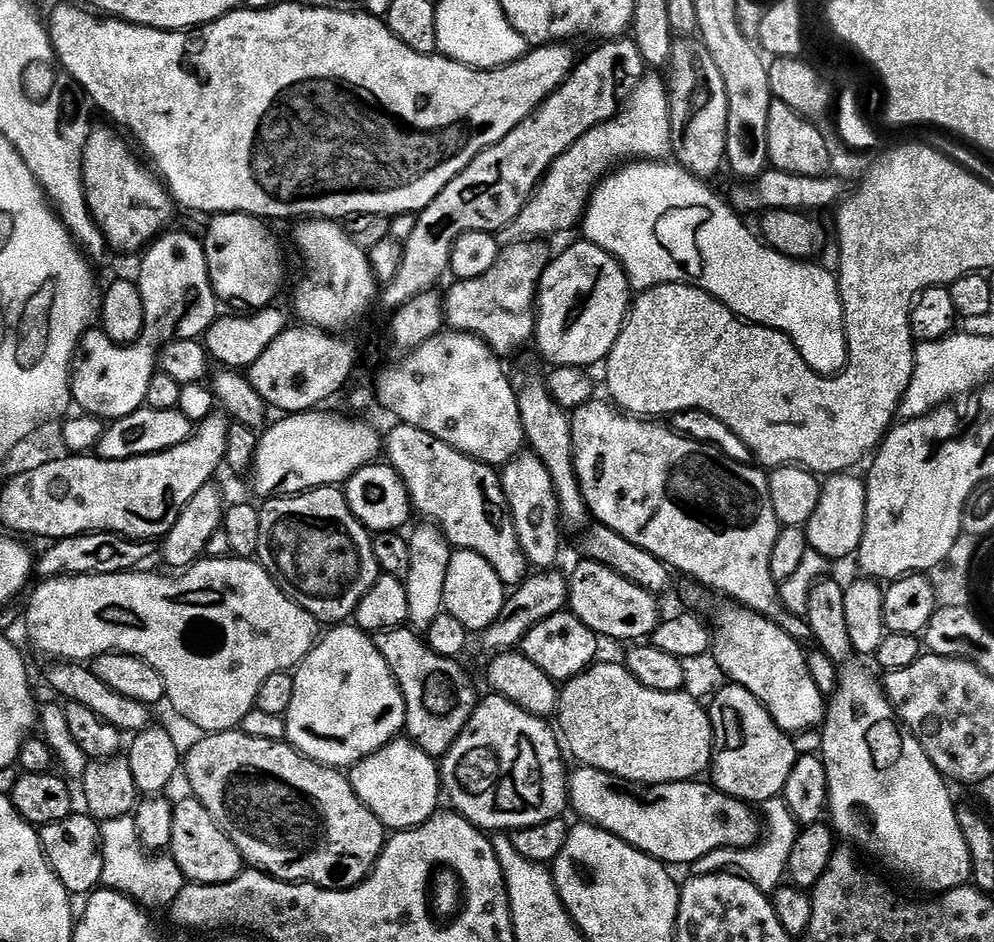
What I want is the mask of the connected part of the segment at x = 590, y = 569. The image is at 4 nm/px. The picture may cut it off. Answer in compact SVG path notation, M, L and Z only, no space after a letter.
M585 558L568 580L568 604L573 616L578 617L597 637L609 636L612 640L640 642L651 637L662 620L656 609L657 597L642 590L634 582L622 578L599 560Z

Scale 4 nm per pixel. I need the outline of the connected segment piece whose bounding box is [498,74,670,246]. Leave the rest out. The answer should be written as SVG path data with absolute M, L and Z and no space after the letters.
M656 74L645 75L644 79L640 82L640 87L636 90L636 95L628 102L627 106L621 111L613 120L608 120L605 124L600 124L594 130L590 130L582 138L578 138L578 142L574 142L574 146L570 146L570 150L566 150L562 153L557 160L549 168L548 173L545 174L543 180L541 180L539 186L536 187L536 191L532 194L532 199L526 202L526 206L519 212L516 217L511 220L511 222L506 225L505 228L501 228L498 233L498 239L501 245L507 246L510 244L518 244L521 242L531 241L533 238L540 238L536 236L552 236L555 232L568 232L572 227L579 225L581 223L582 217L588 208L588 202L592 197L593 189L600 184L602 178L609 171L610 166L615 160L620 160L618 162L627 161L629 158L641 158L643 161L659 161L661 158L667 157L670 152L670 92L666 87L665 81L660 81Z

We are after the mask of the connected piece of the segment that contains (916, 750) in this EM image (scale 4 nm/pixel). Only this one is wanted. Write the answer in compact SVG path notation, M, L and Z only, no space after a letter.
M848 664L839 669L838 683L836 691L832 693L826 704L824 713L824 723L822 733L824 732L824 741L821 742L819 751L822 753L822 759L826 766L826 778L828 779L828 802L827 811L832 812L831 827L835 835L841 841L849 840L852 844L857 844L864 852L869 852L872 856L877 856L882 863L888 868L893 868L900 876L905 876L908 880L913 880L920 888L925 888L928 894L939 894L948 892L952 888L965 887L972 879L972 859L970 850L966 846L966 838L962 838L962 830L958 826L958 804L952 801L952 792L949 781L940 775L934 764L926 756L925 750L916 741L911 732L906 730L904 724L898 719L895 709L893 708L888 697L885 696L881 681L872 677L864 668L859 668L856 664Z

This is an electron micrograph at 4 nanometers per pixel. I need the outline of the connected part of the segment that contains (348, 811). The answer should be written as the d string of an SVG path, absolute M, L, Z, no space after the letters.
M239 730L231 732L213 732L205 735L192 749L186 752L186 772L188 768L188 784L192 787L191 795L200 801L202 806L214 818L219 828L234 842L234 846L240 851L240 855L253 869L266 872L275 880L299 882L301 884L316 884L319 888L343 890L355 888L376 867L376 859L380 857L380 851L386 843L386 829L384 823L371 812L364 803L356 797L352 789L351 779L343 771L328 768L324 764L316 764L313 760L296 751L291 744L284 740L267 740L266 738L254 738Z

